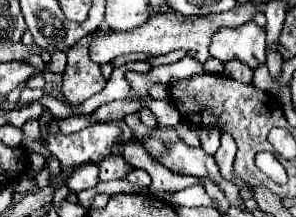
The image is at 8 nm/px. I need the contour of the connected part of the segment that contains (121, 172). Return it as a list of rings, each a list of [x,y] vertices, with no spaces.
[[[105,156],[101,162],[99,162],[99,168],[101,168],[101,172],[99,172],[99,182],[107,182],[107,180],[119,180],[119,178],[123,178],[129,170],[131,170],[131,166],[125,162],[125,158],[121,158],[121,156]]]

